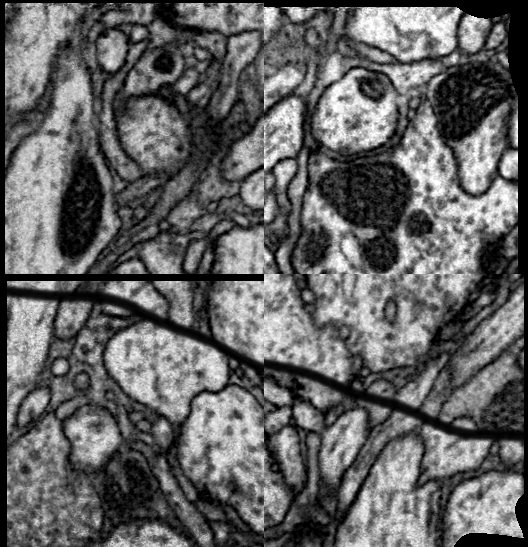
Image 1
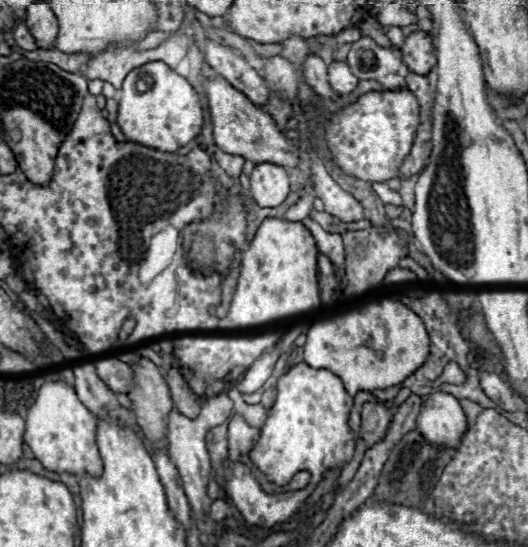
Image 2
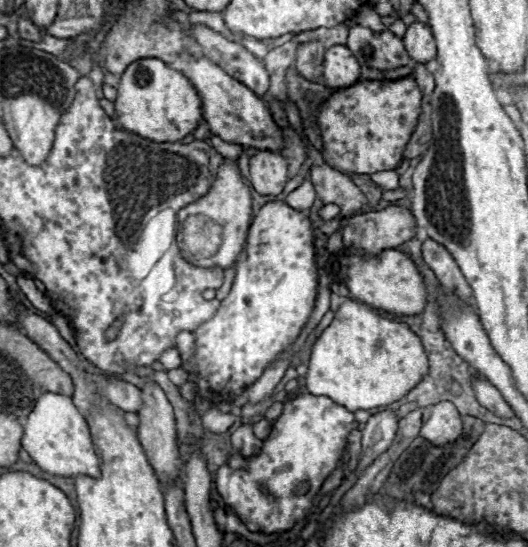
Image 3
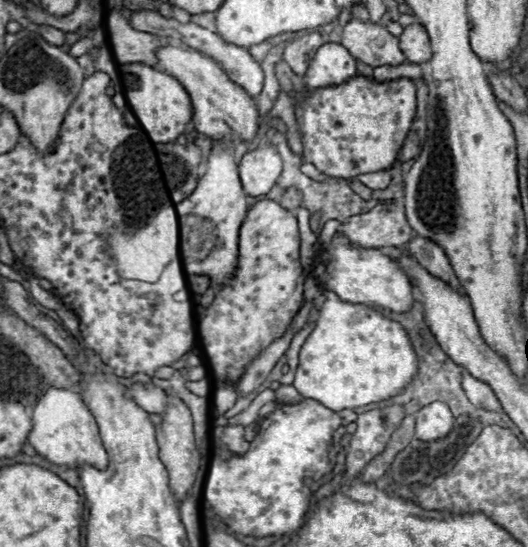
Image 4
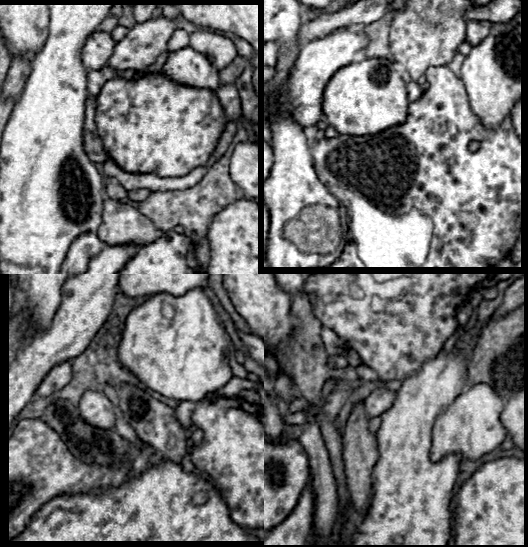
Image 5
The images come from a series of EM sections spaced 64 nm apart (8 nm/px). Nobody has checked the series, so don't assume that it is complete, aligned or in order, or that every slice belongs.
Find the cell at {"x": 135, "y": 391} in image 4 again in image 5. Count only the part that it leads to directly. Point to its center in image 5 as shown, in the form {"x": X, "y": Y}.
{"x": 381, "y": 399}

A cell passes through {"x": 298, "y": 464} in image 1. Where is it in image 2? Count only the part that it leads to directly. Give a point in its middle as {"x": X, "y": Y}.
{"x": 240, "y": 438}

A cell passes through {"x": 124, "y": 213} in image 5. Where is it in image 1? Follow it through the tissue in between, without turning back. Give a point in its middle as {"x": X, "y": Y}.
{"x": 164, "y": 257}

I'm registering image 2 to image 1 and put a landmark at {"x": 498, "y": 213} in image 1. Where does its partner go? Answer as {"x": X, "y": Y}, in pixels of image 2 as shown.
{"x": 18, "y": 209}

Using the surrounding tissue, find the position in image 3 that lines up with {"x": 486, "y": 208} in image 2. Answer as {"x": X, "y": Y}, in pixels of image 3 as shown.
{"x": 484, "y": 189}

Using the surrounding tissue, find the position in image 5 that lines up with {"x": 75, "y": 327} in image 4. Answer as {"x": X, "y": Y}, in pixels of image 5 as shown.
{"x": 458, "y": 326}

